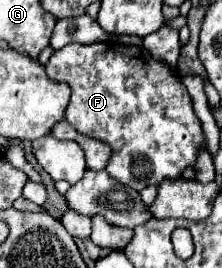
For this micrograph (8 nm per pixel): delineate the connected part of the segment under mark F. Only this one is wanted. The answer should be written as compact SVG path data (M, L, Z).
M70 43L52 53L46 63L46 73L52 81L68 83L72 89L64 119L80 133L104 141L112 147L112 159L106 171L120 183L142 191L144 187L158 187L164 179L180 179L186 167L196 165L196 157L206 149L206 137L200 119L192 111L192 101L180 79L154 79L158 67L154 63L122 63L122 45L116 43Z

